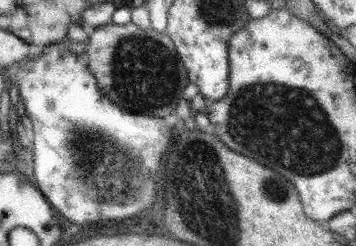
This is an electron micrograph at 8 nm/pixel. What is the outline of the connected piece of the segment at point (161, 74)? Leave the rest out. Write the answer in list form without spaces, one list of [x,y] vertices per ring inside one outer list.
[[[109,23],[104,28],[90,31],[85,50],[89,61],[87,68],[95,76],[103,96],[125,110],[139,112],[143,116],[166,118],[183,99],[183,91],[190,84],[187,69],[169,35],[151,27],[143,29],[129,23]]]

